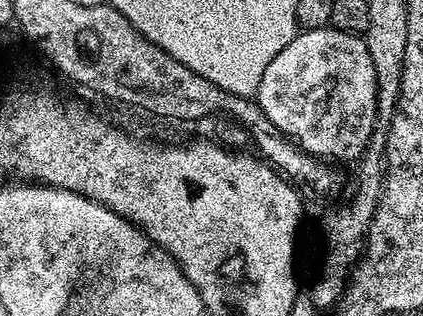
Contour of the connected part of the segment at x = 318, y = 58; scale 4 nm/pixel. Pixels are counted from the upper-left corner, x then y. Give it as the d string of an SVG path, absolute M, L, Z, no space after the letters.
M319 25L316 30L304 29L265 68L258 82L256 102L269 120L286 138L290 138L300 150L314 158L334 160L344 164L358 159L375 127L377 108L377 76L373 72L373 59L369 56L366 41L360 35Z

